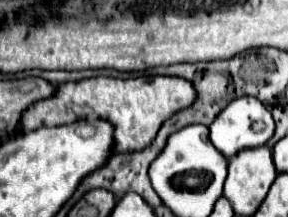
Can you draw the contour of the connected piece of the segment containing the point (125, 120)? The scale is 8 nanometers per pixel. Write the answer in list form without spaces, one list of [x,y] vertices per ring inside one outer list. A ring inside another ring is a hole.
[[[93,77],[93,79],[83,79],[79,83],[65,83],[59,85],[59,91],[55,97],[51,97],[53,103],[57,103],[55,107],[51,105],[53,115],[49,115],[49,101],[39,103],[37,107],[31,107],[31,111],[27,111],[23,115],[23,129],[37,129],[39,123],[51,123],[51,125],[63,125],[69,123],[75,115],[71,113],[71,109],[65,107],[57,109],[61,105],[87,105],[93,109],[93,115],[105,121],[111,121],[115,125],[115,151],[123,153],[123,151],[139,151],[145,149],[147,145],[151,145],[151,141],[157,137],[159,127],[163,125],[163,121],[171,119],[177,111],[191,107],[191,103],[195,101],[197,91],[193,87],[191,81],[183,79],[183,77],[137,77],[137,79],[113,79],[113,77]],[[43,107],[47,111],[43,111]]]

